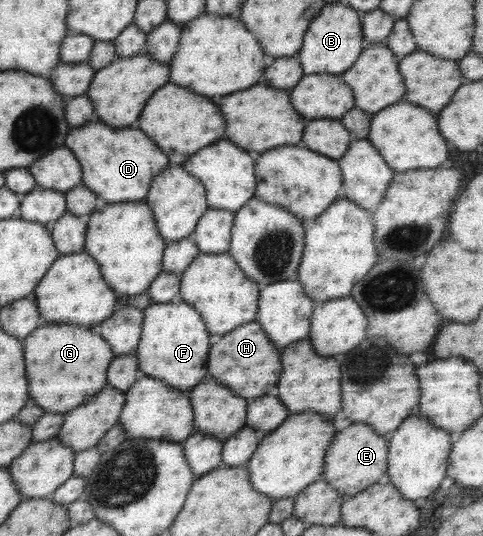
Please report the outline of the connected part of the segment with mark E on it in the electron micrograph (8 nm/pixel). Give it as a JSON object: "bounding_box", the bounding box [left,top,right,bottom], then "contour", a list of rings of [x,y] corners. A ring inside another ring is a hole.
{"bounding_box":[323,423,389,497],"contour":[[[350,423],[347,428],[337,432],[326,450],[323,476],[338,493],[350,497],[364,491],[387,476],[387,461],[389,454],[389,440],[378,435],[373,427],[366,424]]]}

